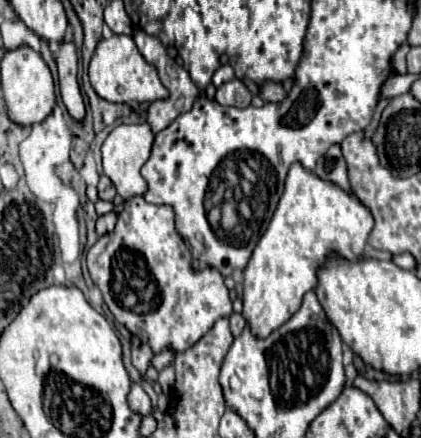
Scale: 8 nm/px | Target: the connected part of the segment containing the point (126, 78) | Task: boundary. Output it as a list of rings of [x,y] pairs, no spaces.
[[[113,34],[103,38],[95,48],[95,54],[89,64],[89,80],[99,98],[115,104],[129,102],[155,102],[159,98],[167,98],[167,88],[159,82],[159,74],[155,74],[155,66],[151,66],[137,50],[131,36]]]

